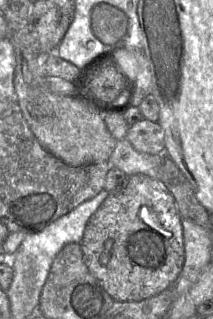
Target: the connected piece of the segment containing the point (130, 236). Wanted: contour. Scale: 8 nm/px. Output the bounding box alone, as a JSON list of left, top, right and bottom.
[80,176,184,301]

